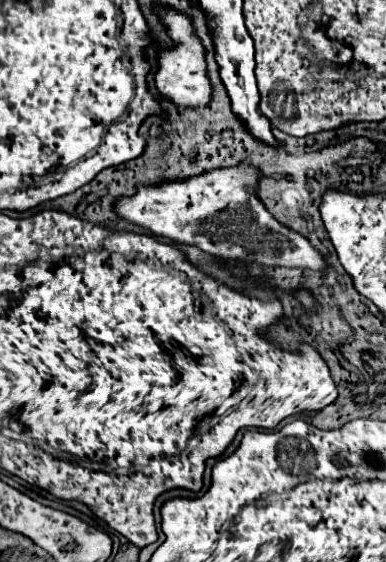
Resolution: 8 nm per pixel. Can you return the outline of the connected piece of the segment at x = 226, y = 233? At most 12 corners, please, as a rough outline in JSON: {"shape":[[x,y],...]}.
{"shape":[[244,161],[138,187],[114,211],[216,257],[324,271]]}

